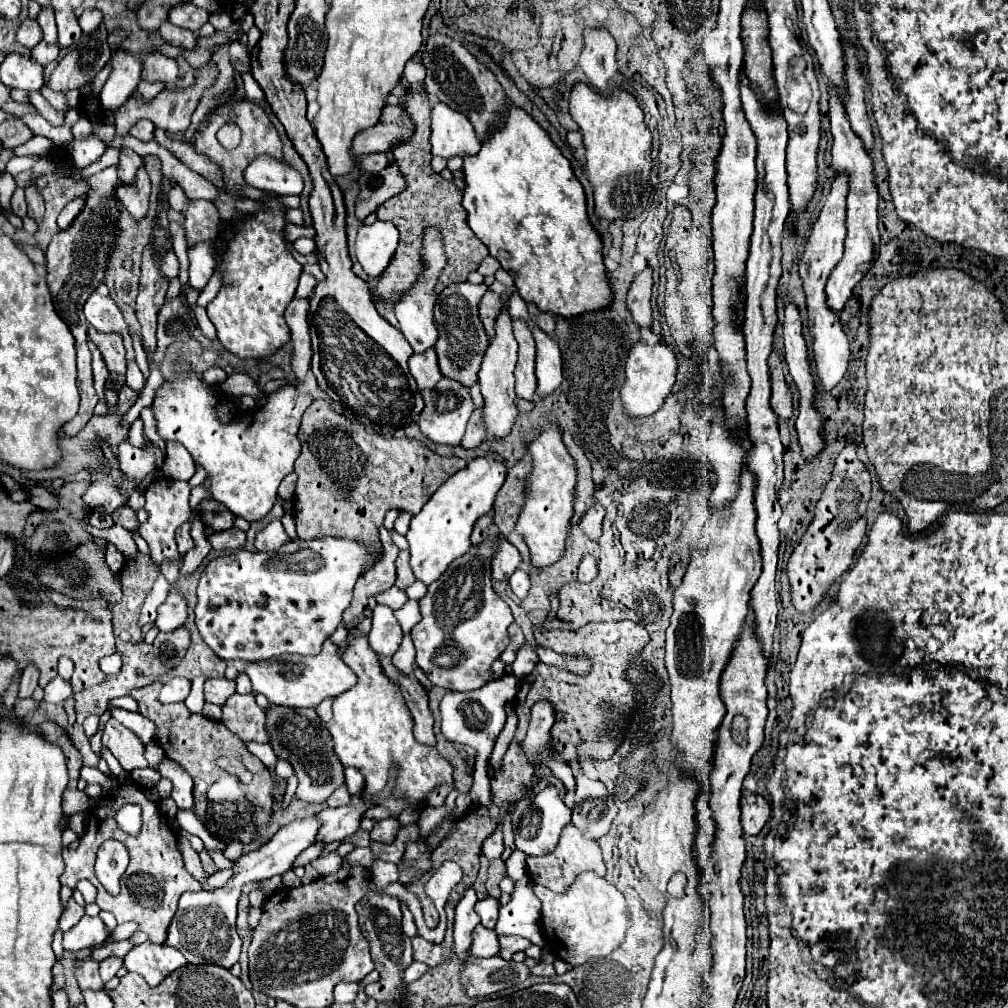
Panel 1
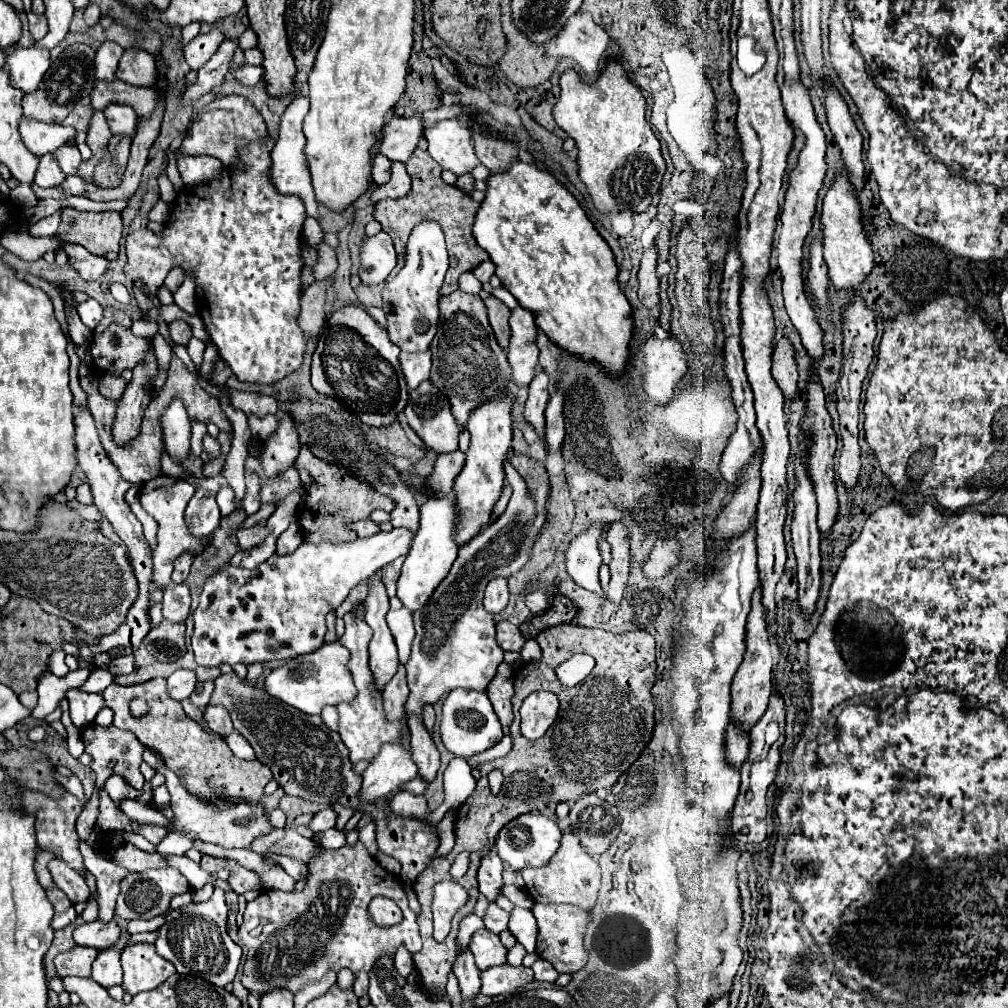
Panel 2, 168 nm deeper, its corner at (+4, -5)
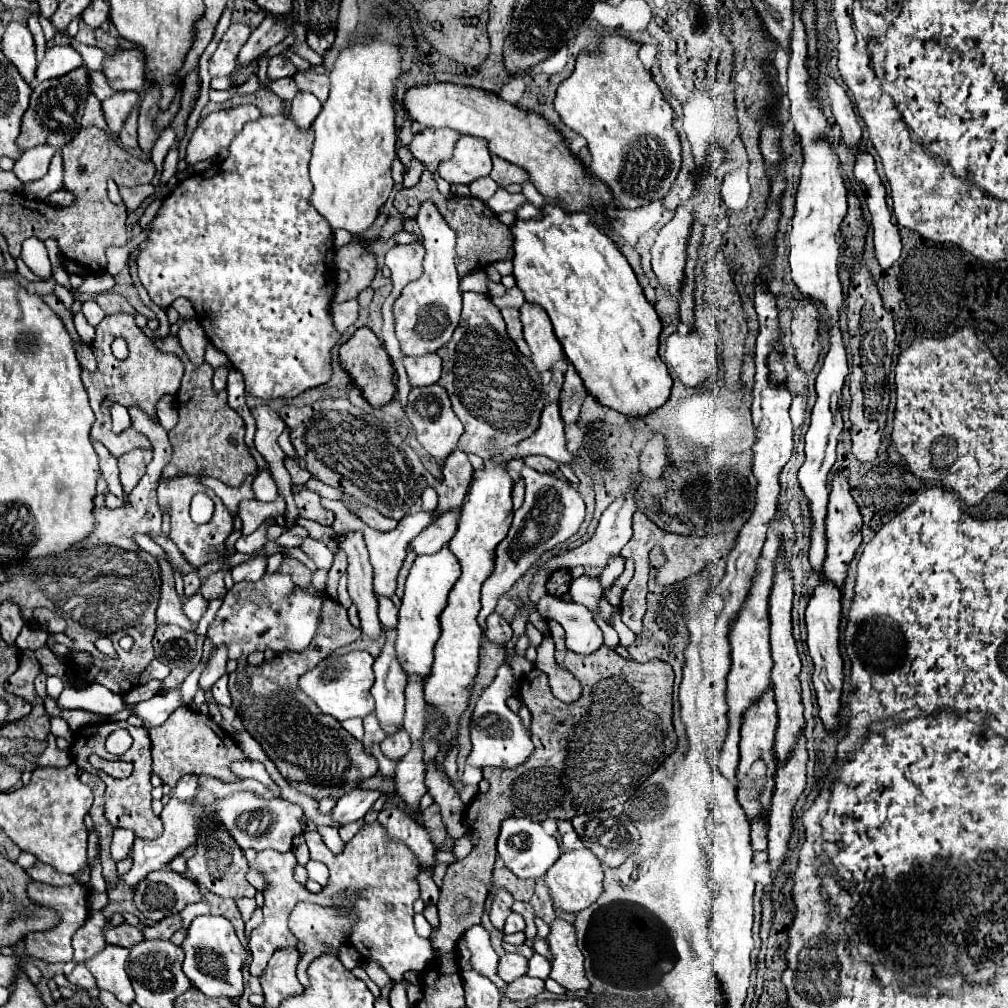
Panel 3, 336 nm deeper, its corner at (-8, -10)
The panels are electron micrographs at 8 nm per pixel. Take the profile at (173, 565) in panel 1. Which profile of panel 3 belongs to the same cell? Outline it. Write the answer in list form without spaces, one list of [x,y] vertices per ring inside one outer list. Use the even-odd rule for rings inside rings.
[[[195,594],[195,596],[187,598],[185,604],[183,604],[183,612],[185,612],[185,616],[187,616],[193,624],[199,622],[199,618],[203,616],[205,610],[207,610],[207,600],[205,600],[201,594]]]

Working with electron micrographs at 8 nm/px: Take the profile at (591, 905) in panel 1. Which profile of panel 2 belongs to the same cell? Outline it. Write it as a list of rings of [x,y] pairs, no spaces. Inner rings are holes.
[[[535,903],[533,915],[537,919],[537,945],[535,951],[541,959],[549,961],[557,973],[577,973],[587,963],[587,953],[583,949],[583,931],[587,927],[589,911],[579,911],[579,907],[561,903]]]

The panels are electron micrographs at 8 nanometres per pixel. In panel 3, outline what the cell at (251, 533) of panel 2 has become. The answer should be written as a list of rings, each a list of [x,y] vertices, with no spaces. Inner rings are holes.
[[[293,526],[293,528],[287,528],[277,540],[275,544],[281,546],[281,548],[295,548],[295,546],[301,546],[301,540],[307,536],[309,532],[301,526]]]

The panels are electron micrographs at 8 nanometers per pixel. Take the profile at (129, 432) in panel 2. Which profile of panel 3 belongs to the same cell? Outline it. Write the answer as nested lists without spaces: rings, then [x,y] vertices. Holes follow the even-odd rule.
[[[135,448],[119,458],[119,470],[121,470],[121,482],[125,494],[129,494],[137,482],[141,480],[145,466],[151,462],[151,450],[147,448]]]

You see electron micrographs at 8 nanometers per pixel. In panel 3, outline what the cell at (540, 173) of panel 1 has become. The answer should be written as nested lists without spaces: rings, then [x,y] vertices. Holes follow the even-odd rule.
[[[531,202],[521,204],[521,208],[515,210],[511,236],[513,276],[517,286],[527,302],[545,308],[549,314],[555,336],[559,338],[565,356],[585,382],[587,392],[625,416],[645,416],[659,408],[669,398],[673,384],[667,366],[657,354],[661,320],[655,308],[647,302],[633,268],[615,242],[599,230],[585,212],[565,212],[557,202],[545,202],[543,208],[535,208]]]

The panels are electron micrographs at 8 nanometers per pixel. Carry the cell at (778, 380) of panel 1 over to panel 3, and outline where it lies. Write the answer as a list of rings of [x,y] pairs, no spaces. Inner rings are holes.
[[[801,300],[791,306],[793,322],[791,322],[791,344],[795,350],[797,366],[803,372],[811,372],[817,364],[821,344],[819,344],[819,312],[813,302]]]

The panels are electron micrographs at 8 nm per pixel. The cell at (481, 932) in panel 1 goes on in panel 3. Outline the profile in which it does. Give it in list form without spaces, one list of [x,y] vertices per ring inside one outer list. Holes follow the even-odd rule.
[[[505,952],[501,958],[499,958],[499,966],[497,966],[497,974],[505,980],[505,982],[513,982],[517,976],[523,976],[527,974],[527,958],[519,956],[519,954],[511,954],[511,952]]]

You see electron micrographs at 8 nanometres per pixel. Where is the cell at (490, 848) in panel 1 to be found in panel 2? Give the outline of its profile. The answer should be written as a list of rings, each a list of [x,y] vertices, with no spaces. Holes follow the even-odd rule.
[[[491,851],[487,855],[487,859],[483,859],[477,879],[479,879],[479,891],[487,897],[489,903],[493,903],[499,895],[501,895],[501,887],[503,887],[503,863],[499,859],[499,855],[495,855],[495,851]]]

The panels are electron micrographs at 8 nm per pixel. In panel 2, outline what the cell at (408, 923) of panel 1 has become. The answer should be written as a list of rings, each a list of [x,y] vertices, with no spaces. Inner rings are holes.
[[[399,947],[397,955],[395,955],[395,971],[401,975],[401,977],[409,977],[411,971],[413,971],[413,963],[411,963],[411,955],[407,955],[407,951],[403,951],[403,947]]]

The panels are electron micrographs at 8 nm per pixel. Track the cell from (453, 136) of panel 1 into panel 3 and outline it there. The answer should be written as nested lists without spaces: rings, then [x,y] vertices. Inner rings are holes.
[[[461,136],[455,144],[453,156],[439,164],[439,176],[449,184],[471,184],[491,172],[491,154],[487,142],[475,136]]]

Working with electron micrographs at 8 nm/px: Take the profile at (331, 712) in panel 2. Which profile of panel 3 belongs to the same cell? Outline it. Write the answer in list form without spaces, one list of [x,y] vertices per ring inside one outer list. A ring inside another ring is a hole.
[[[351,718],[351,720],[345,720],[345,722],[341,722],[341,726],[353,736],[353,738],[357,738],[357,740],[361,740],[363,738],[363,726],[361,726],[361,718]]]

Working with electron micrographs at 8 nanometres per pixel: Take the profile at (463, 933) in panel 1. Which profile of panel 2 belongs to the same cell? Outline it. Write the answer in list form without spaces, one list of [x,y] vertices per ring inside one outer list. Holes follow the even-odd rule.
[[[465,951],[455,959],[453,965],[453,973],[459,981],[459,991],[461,991],[461,1001],[473,1001],[481,989],[481,971],[477,969],[475,961],[473,961],[473,953]]]

